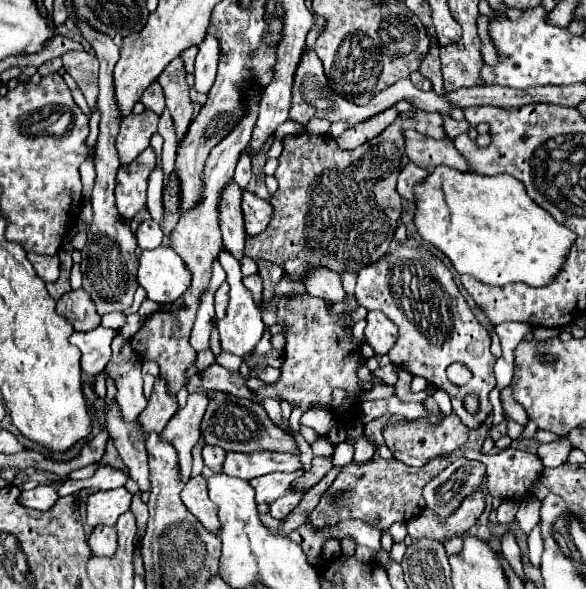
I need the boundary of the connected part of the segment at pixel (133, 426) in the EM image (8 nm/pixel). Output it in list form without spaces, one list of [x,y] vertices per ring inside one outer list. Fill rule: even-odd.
[[[117,403],[107,411],[107,425],[105,429],[115,441],[115,447],[129,469],[131,479],[139,485],[141,491],[149,489],[149,465],[147,465],[147,451],[145,451],[145,433],[137,423],[125,423],[121,419]]]

